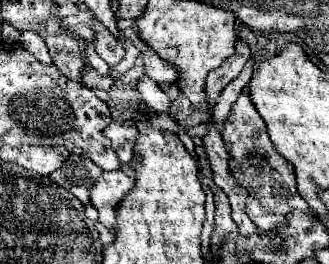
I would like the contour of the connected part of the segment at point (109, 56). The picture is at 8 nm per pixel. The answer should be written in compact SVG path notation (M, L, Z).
M96 19L90 23L90 27L96 31L96 51L98 51L98 55L100 55L110 67L118 65L120 59L124 57L124 43L122 43L122 41L116 41L116 39L110 35L110 31L108 31L100 21L96 21Z

